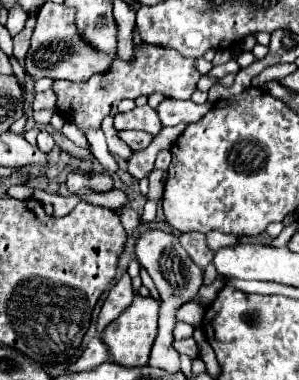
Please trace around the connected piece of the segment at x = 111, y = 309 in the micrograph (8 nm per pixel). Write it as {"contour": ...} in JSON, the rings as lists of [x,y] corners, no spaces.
{"contour":[[[124,274],[108,292],[106,296],[106,302],[98,314],[98,322],[96,322],[96,328],[98,332],[102,332],[114,318],[118,318],[134,300],[134,290],[132,290],[132,284],[130,284],[130,276]]]}

